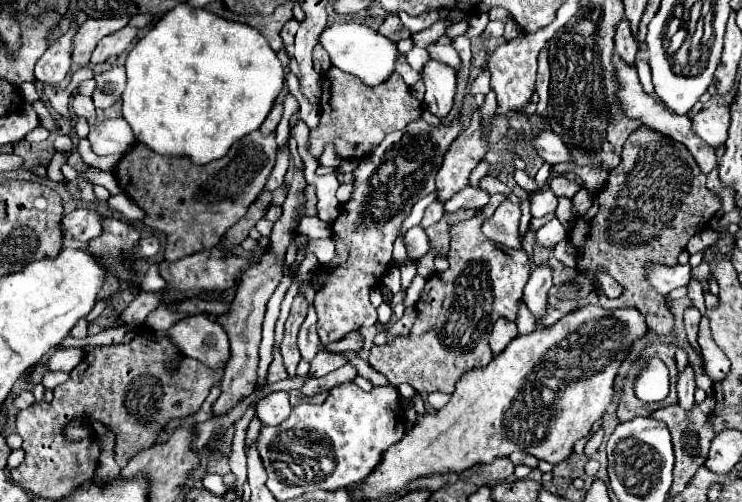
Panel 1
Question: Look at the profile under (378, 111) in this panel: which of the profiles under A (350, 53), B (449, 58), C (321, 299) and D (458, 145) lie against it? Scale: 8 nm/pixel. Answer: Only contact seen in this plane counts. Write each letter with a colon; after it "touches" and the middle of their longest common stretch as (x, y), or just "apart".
A: touches (360, 78)
B: apart
C: touches (391, 132)
D: apart

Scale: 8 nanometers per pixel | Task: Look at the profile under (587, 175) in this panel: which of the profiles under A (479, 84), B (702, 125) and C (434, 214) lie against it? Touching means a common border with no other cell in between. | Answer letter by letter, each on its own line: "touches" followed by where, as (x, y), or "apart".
A: apart
B: apart
C: apart

